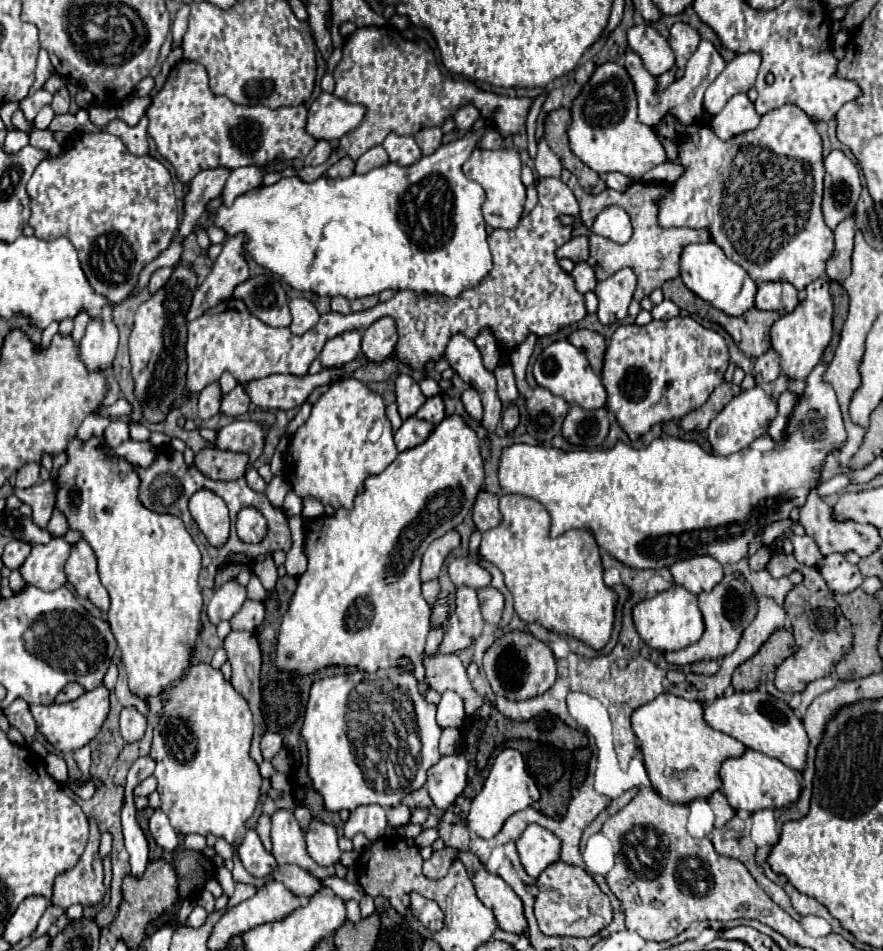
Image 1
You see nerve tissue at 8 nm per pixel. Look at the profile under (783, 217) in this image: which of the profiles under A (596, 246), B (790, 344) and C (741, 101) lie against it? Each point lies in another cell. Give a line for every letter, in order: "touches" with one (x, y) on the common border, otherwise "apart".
A: touches (678, 226)
B: touches (816, 279)
C: touches (734, 135)

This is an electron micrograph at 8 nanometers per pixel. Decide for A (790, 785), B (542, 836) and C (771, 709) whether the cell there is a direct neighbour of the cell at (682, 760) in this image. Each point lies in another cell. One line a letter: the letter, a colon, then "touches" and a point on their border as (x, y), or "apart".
A: touches (721, 766)
B: apart
C: touches (719, 730)

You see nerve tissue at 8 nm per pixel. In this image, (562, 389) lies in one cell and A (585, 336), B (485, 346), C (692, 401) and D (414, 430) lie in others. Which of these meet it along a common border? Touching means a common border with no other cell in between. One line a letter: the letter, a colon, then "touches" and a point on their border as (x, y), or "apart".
A: touches (585, 357)
B: apart
C: touches (605, 390)
D: apart

